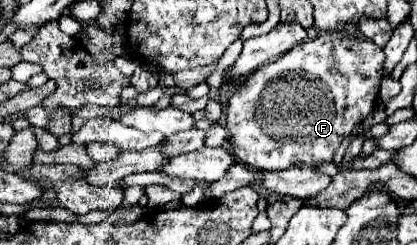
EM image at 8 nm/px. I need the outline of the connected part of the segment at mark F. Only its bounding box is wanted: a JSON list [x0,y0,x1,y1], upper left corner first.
[226,31,384,171]

